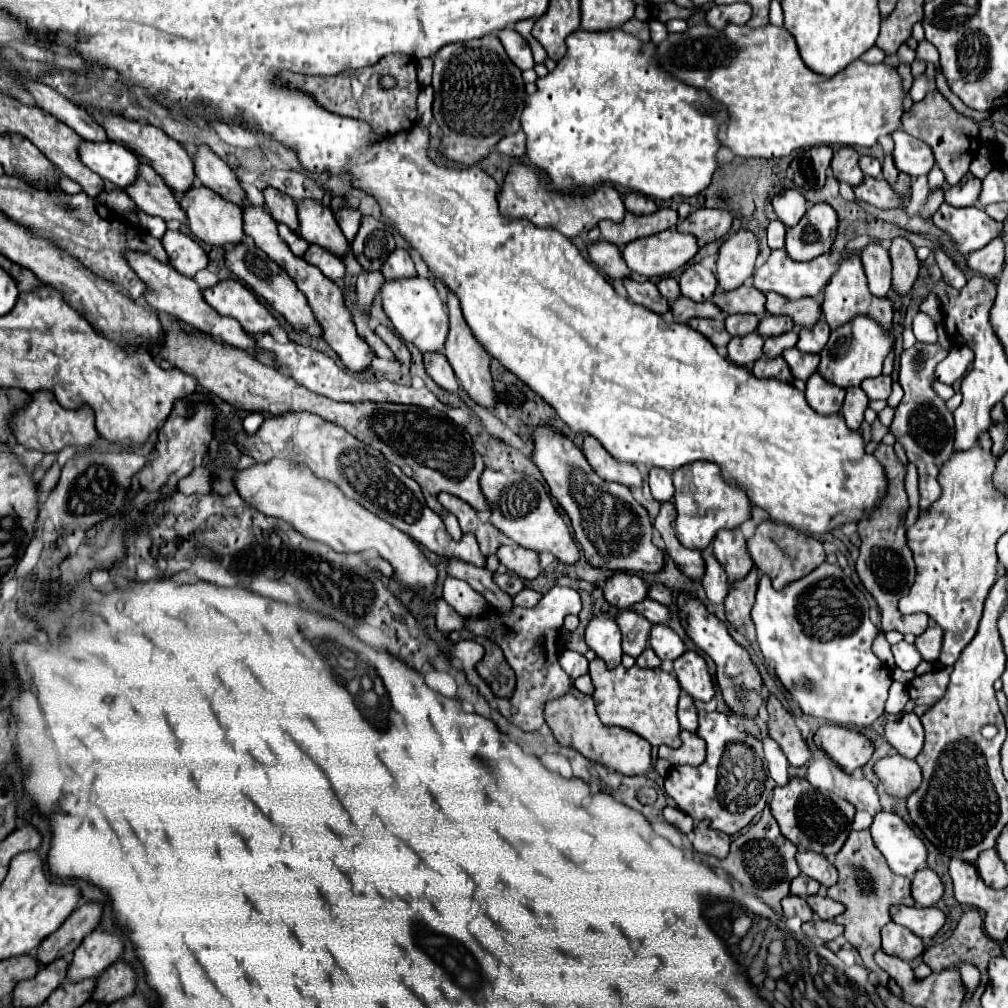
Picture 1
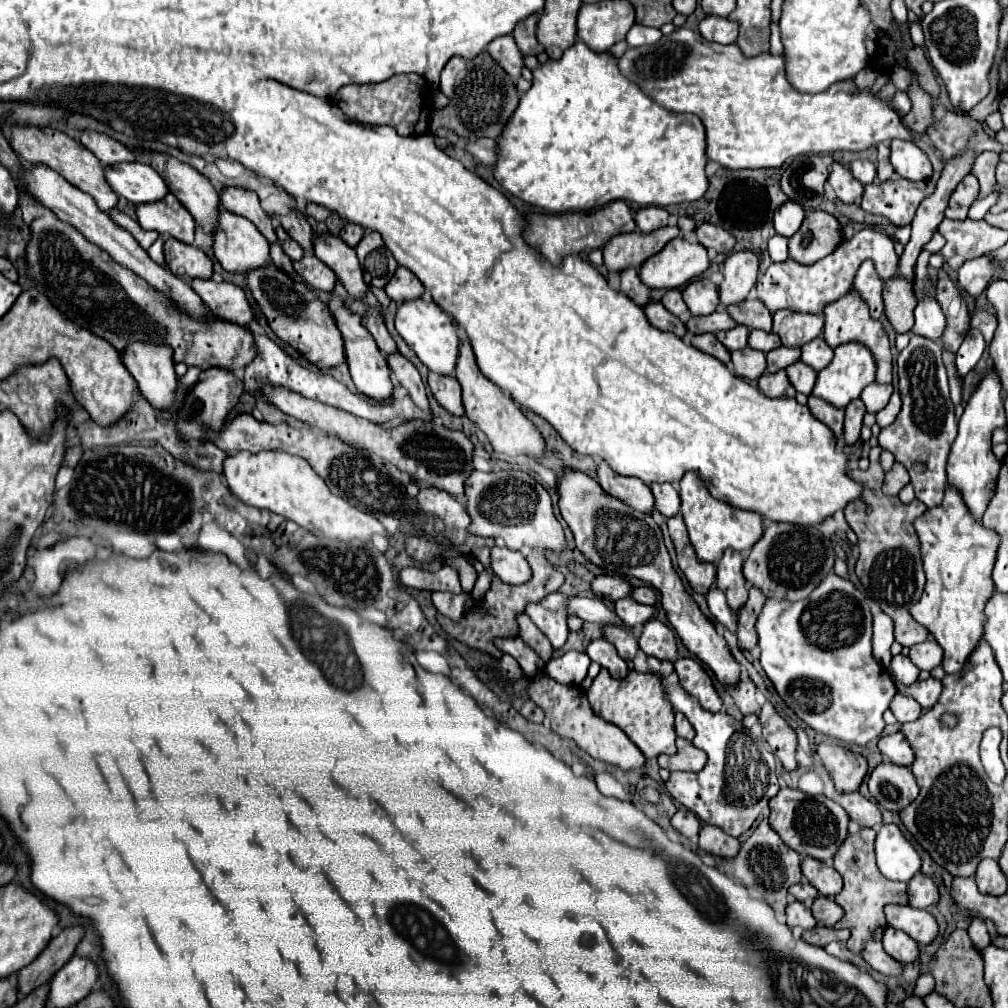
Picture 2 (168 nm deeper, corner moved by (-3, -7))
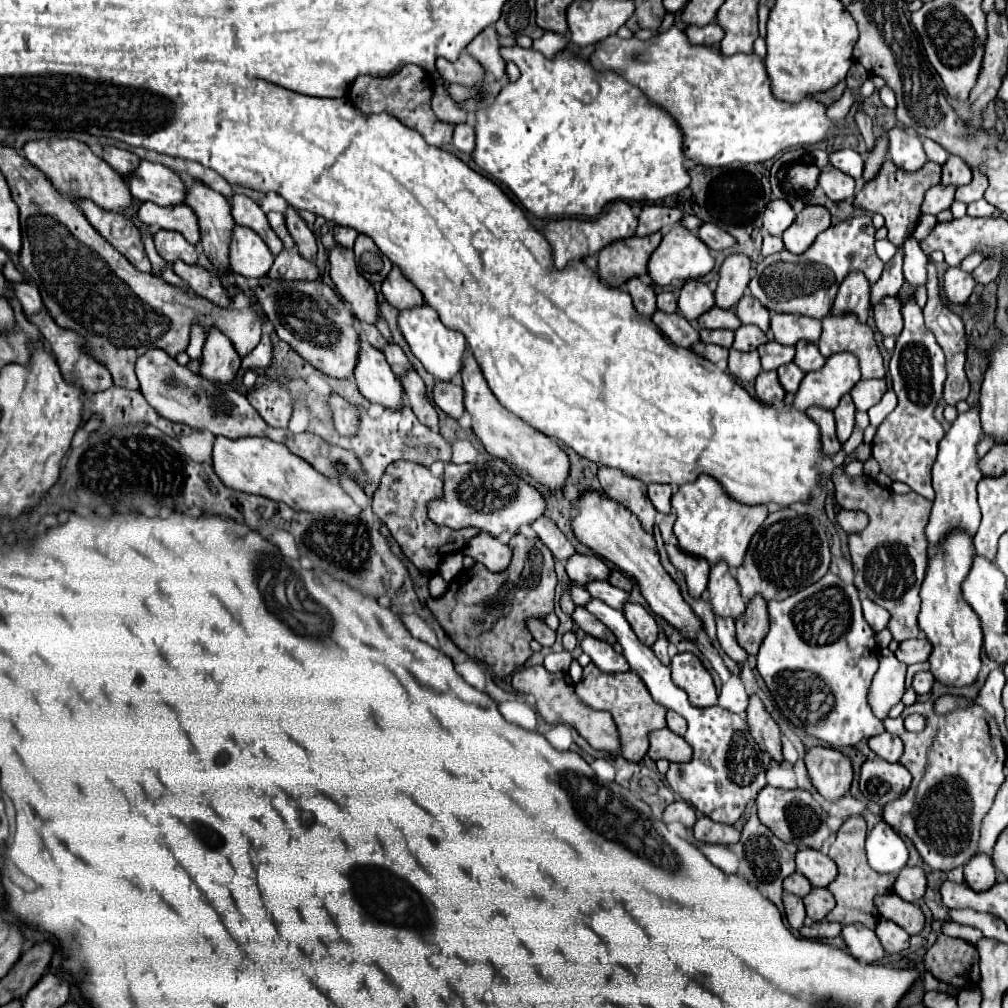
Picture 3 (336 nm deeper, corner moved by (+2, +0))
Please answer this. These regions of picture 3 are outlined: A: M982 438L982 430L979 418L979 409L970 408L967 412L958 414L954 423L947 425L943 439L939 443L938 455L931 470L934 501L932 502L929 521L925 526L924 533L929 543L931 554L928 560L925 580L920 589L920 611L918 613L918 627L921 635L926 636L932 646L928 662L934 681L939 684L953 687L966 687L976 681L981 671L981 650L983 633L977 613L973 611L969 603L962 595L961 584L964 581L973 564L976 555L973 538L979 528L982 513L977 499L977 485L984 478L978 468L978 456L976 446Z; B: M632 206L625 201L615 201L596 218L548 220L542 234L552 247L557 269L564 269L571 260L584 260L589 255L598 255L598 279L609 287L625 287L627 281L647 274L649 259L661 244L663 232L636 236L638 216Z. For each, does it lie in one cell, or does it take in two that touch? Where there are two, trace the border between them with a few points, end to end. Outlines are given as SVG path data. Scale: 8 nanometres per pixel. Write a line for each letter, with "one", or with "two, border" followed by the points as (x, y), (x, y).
A: two, border (972, 538), (964, 530), (956, 529), (950, 532), (932, 551)
B: two, border (635, 236), (628, 236), (621, 240), (613, 241), (607, 244), (598, 254)

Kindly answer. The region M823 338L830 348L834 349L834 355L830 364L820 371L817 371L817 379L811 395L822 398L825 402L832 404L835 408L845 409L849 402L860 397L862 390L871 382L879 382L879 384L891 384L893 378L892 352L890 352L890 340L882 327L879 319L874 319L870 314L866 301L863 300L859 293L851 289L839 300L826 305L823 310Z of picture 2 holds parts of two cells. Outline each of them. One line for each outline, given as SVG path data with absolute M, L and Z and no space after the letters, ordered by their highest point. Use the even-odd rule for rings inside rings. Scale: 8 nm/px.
M851 289L847 294L841 296L839 300L826 305L822 317L825 318L822 335L830 348L836 349L842 344L854 341L864 344L864 346L870 349L871 355L875 358L875 365L877 365L875 382L879 382L879 384L891 384L893 380L893 358L892 352L890 352L891 345L890 340L888 340L888 334L886 334L882 327L882 322L879 319L874 319L870 314L866 301L859 296L858 292Z
M847 342L834 349L834 355L830 364L817 371L817 379L811 395L822 398L835 408L845 409L849 402L860 397L862 390L871 382L875 381L877 365L870 349L862 343Z

